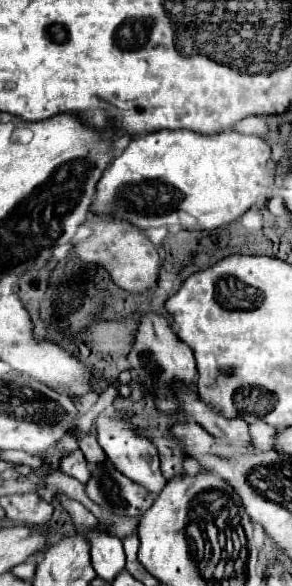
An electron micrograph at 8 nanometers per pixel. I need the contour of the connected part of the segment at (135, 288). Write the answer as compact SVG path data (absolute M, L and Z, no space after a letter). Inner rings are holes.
M91 213L91 217L93 217L93 221L85 221L85 225L89 225L93 229L93 233L87 239L77 241L73 245L75 255L81 261L103 267L117 287L121 287L133 295L145 295L151 289L155 289L159 271L161 271L161 263L163 263L163 259L159 255L159 247L143 233L143 229L139 229L127 221L115 221L109 217L105 219L105 217L97 217L93 213Z

